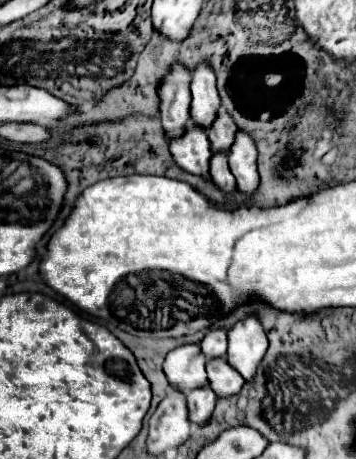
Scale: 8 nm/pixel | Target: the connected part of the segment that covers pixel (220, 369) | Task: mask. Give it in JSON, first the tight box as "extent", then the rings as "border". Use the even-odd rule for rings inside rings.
{"extent":[207,357,245,397],"border":[[[213,357],[207,361],[207,375],[209,375],[209,385],[217,393],[217,397],[223,395],[235,395],[241,391],[245,379],[235,371],[235,367],[229,365],[225,357]]]}

